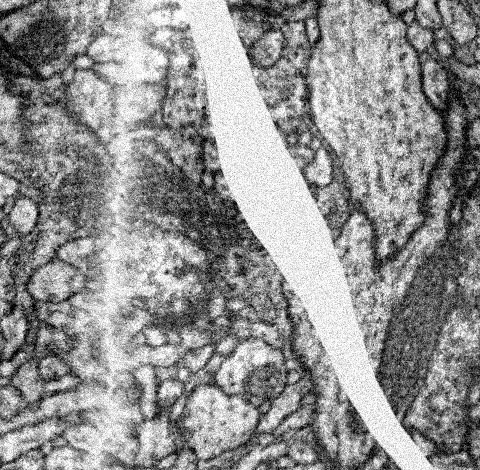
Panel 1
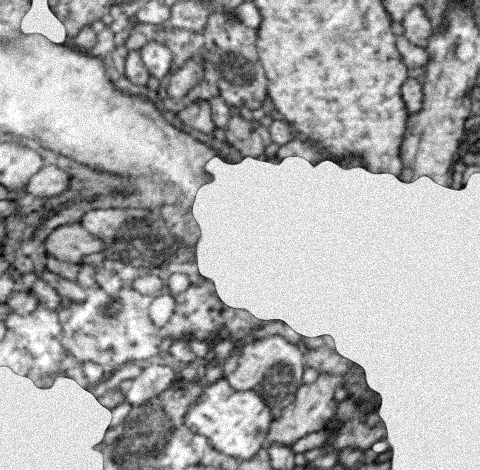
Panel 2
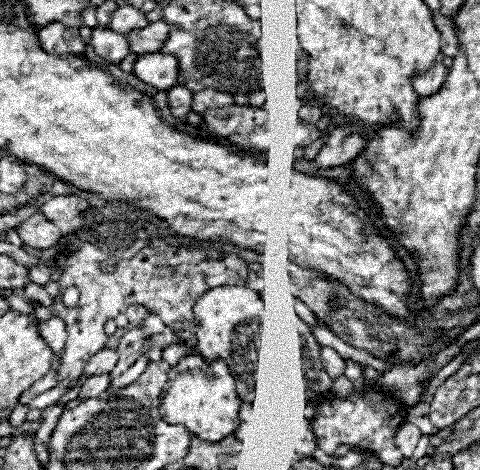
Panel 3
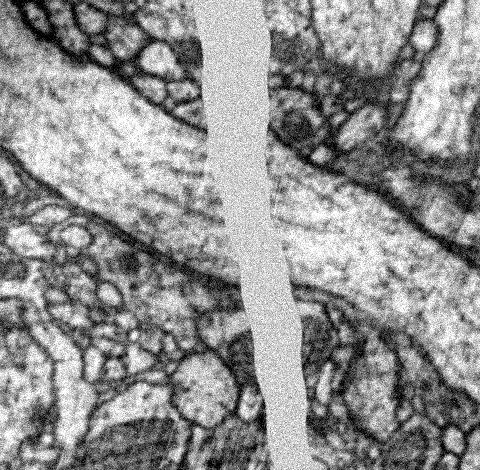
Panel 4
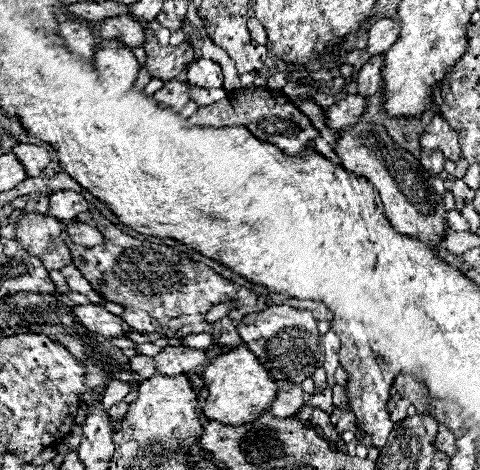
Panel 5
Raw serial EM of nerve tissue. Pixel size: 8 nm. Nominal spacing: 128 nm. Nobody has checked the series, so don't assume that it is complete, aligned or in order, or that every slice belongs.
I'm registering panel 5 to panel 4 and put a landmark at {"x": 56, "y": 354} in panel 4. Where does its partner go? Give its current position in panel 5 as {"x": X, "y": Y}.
{"x": 75, "y": 352}

